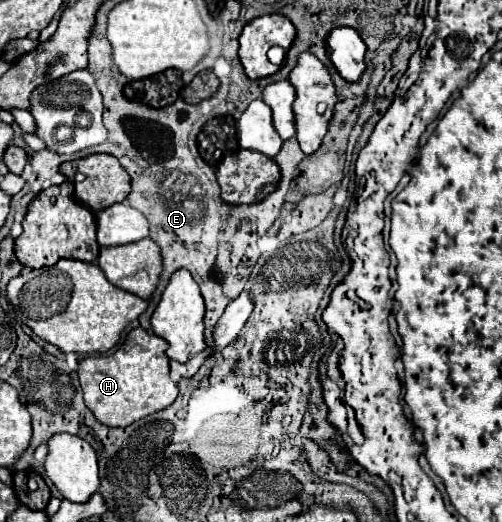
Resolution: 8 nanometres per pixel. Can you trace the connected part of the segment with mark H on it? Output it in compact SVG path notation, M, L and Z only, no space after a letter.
M134 328L114 354L80 360L78 376L84 390L84 402L102 424L126 428L148 414L168 408L176 400L178 386L170 378L166 348L168 344L162 338L142 328Z

